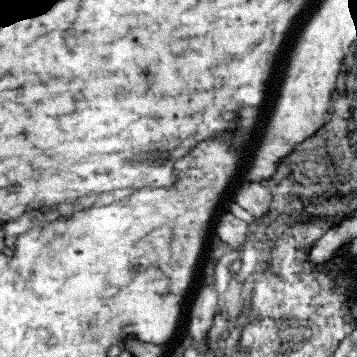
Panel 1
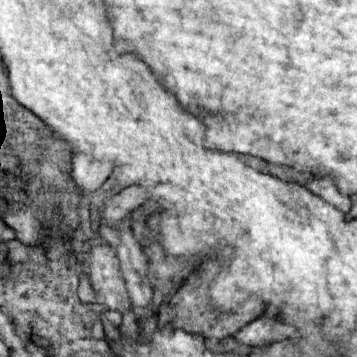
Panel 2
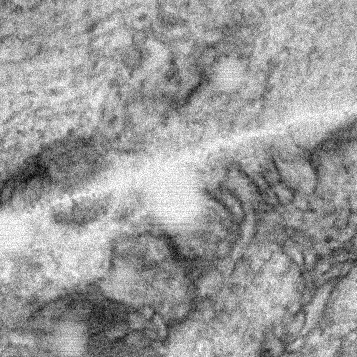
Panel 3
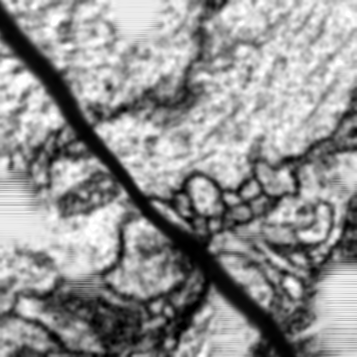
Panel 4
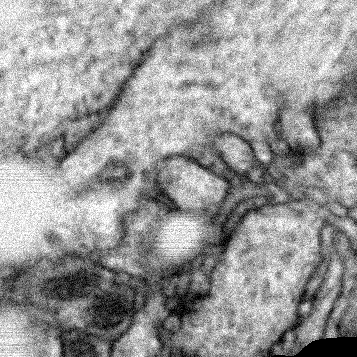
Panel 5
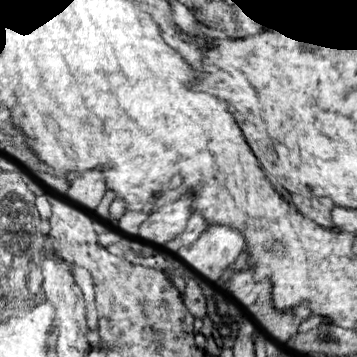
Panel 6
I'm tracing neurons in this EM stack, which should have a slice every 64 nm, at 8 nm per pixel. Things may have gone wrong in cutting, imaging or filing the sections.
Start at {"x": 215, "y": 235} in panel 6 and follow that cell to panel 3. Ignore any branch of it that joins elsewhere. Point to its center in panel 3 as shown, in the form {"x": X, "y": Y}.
{"x": 199, "y": 226}

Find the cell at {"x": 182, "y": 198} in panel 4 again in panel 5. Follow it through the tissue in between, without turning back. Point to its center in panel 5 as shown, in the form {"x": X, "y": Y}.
{"x": 210, "y": 159}

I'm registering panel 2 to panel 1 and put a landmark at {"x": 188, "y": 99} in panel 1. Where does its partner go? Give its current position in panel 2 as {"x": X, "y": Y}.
{"x": 183, "y": 52}

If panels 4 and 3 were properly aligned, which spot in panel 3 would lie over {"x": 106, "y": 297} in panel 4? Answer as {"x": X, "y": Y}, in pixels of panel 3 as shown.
{"x": 93, "y": 300}

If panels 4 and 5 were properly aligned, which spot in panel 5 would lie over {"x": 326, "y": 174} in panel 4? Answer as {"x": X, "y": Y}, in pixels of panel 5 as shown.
{"x": 348, "y": 128}

